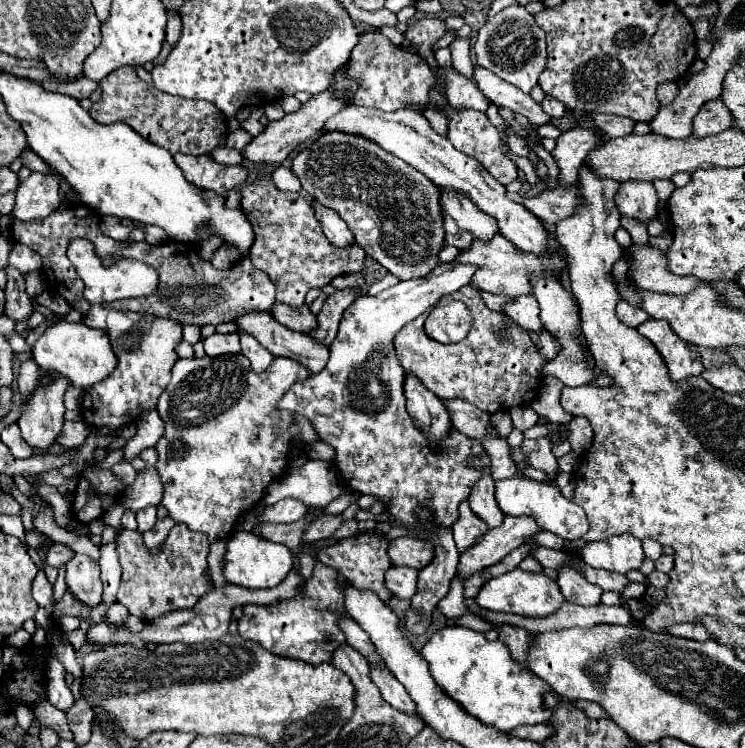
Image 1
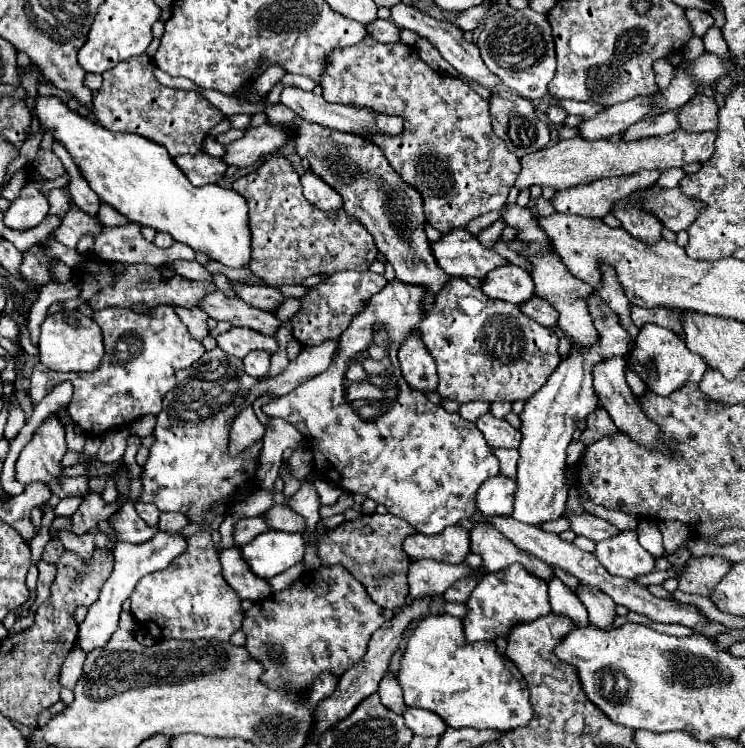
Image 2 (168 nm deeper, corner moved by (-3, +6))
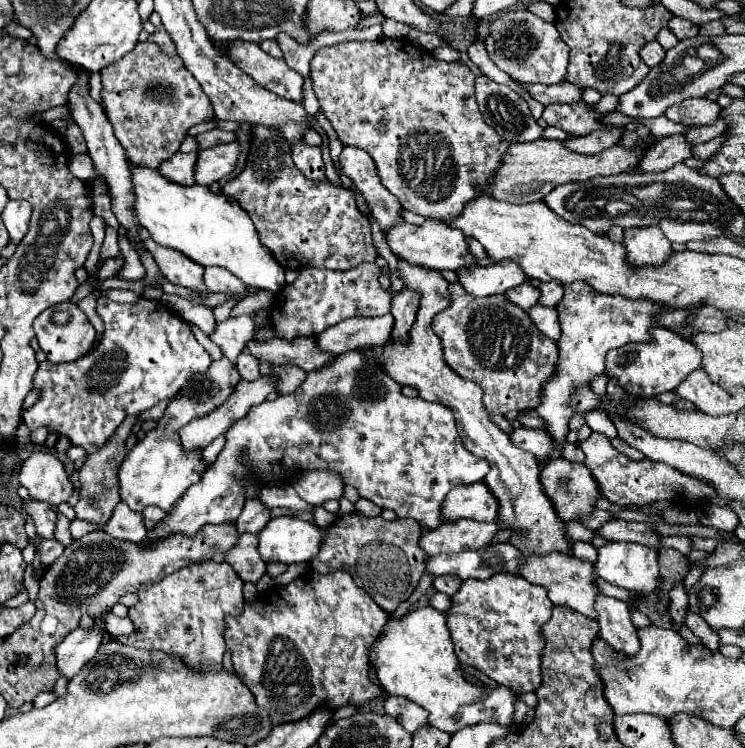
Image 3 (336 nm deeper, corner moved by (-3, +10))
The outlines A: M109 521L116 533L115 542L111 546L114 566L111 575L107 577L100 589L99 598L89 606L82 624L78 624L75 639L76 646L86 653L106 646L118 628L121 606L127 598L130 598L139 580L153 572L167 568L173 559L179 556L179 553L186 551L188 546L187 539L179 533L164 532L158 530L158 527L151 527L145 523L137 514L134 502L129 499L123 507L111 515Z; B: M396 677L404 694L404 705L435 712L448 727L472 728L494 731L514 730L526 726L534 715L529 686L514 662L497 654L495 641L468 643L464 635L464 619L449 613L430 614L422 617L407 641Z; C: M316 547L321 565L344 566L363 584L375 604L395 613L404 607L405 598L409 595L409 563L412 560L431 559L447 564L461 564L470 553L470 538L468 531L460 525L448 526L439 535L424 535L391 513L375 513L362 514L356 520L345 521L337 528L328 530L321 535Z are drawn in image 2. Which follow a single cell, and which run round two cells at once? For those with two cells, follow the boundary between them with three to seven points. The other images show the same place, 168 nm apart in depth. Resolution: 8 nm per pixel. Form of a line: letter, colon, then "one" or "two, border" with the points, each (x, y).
A: two, border (158, 530), (154, 535), (140, 543), (115, 540)
B: one
C: two, border (416, 533), (411, 533), (401, 545), (402, 551), (411, 560)

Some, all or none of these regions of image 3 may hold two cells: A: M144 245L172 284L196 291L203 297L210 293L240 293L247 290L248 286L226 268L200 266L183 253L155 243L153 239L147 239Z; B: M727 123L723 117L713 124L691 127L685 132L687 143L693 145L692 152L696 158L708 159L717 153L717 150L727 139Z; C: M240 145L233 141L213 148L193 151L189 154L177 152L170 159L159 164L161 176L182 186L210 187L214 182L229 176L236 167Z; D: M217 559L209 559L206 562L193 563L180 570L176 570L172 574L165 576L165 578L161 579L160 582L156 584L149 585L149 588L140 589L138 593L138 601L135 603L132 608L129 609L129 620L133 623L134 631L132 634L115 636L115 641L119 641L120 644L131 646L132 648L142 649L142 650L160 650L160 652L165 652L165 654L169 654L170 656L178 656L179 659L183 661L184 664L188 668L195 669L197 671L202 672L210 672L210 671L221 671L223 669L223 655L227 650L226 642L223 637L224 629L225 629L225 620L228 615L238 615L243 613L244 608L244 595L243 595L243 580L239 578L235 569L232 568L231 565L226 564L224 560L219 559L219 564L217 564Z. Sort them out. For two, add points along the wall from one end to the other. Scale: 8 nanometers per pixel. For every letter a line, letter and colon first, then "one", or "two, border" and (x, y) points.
A: two, border (204, 267), (202, 283), (209, 293)
B: two, border (725, 133), (723, 132), (710, 140), (693, 146)
C: two, border (198, 152), (193, 168), (193, 181), (195, 184)
D: one

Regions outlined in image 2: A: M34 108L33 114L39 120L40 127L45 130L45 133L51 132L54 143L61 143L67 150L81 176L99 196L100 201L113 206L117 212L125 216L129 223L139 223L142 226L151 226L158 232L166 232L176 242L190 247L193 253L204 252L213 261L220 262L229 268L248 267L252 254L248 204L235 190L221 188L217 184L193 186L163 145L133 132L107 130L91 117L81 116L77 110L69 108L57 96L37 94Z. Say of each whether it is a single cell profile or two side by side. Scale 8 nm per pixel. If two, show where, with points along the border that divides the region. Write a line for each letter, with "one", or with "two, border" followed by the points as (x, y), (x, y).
A: one

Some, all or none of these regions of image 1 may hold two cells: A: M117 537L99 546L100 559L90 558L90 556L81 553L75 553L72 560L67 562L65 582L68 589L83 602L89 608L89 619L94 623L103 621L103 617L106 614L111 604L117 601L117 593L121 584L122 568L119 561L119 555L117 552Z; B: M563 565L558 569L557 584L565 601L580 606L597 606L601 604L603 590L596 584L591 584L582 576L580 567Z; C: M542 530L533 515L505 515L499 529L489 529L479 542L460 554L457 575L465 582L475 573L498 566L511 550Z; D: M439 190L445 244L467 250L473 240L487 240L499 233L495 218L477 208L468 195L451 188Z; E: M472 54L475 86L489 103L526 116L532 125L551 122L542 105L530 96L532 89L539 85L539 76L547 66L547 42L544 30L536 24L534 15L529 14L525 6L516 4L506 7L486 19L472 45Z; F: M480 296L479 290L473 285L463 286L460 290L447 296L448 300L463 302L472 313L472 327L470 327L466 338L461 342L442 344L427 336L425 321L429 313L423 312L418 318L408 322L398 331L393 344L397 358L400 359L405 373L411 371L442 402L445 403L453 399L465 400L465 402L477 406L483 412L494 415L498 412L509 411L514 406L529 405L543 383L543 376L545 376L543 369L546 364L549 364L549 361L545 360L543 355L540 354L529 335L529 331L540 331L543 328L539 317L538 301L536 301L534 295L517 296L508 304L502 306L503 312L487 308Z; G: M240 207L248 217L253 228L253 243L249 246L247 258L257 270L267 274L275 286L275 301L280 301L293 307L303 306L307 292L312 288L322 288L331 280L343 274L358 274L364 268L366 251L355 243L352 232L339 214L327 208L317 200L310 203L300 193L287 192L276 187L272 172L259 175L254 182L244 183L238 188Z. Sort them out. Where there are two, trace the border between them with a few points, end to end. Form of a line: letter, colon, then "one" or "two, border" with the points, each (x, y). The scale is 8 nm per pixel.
A: two, border (99, 561), (102, 600), (96, 606), (88, 607)
B: one
C: one
D: one
E: two, border (475, 64), (489, 69), (501, 79), (529, 94)
F: two, border (503, 312), (516, 322), (528, 331)
G: two, border (311, 203), (315, 220), (330, 242), (340, 246), (354, 243)

